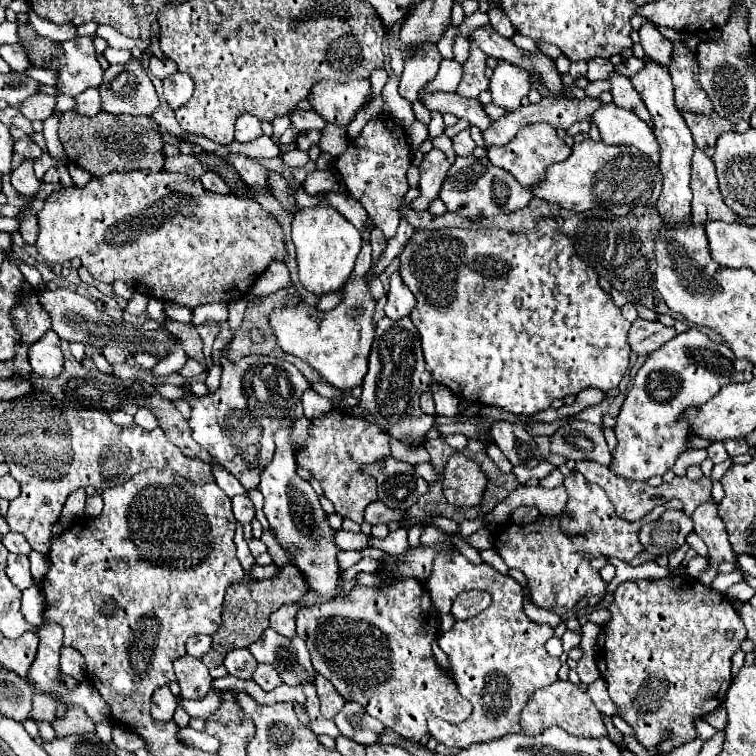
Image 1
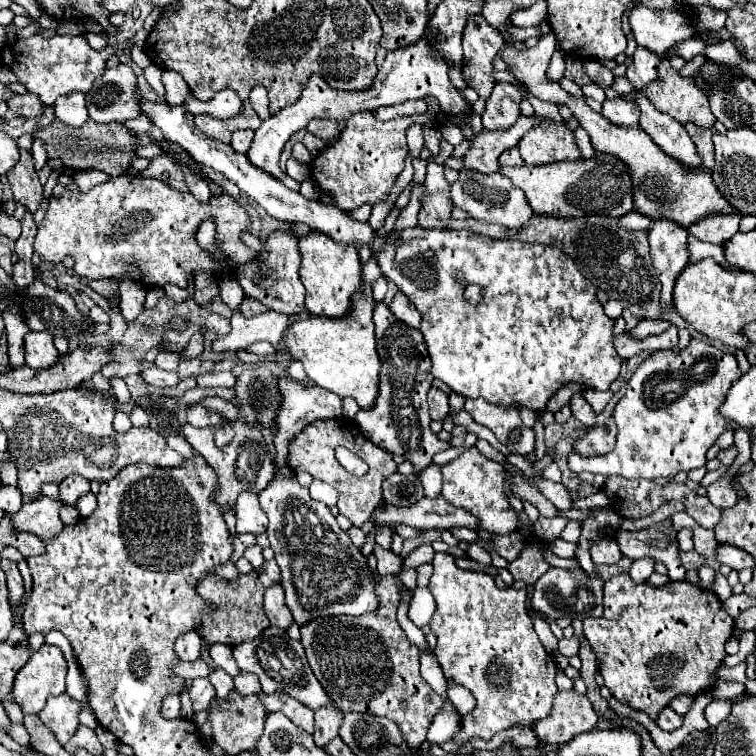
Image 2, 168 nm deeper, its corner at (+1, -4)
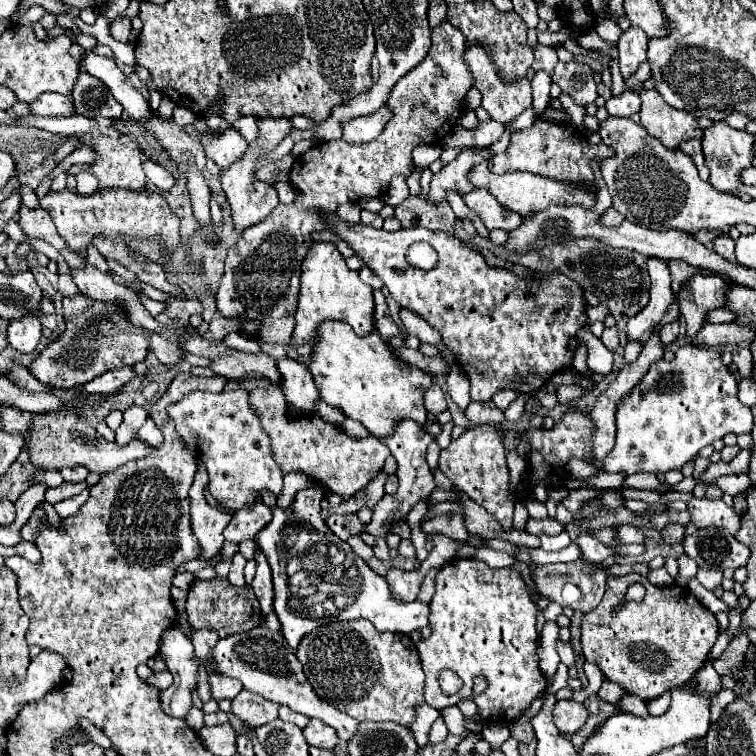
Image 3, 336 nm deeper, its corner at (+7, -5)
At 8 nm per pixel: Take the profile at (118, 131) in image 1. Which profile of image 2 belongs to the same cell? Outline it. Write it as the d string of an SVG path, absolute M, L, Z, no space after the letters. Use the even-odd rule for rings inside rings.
M91 118L81 126L81 128L71 128L59 120L53 120L49 126L39 128L33 132L33 140L41 140L45 144L47 150L47 158L59 158L63 162L63 166L73 168L73 170L103 170L109 176L119 176L125 174L129 160L137 158L133 148L133 134L129 134L129 130L119 124L97 124Z

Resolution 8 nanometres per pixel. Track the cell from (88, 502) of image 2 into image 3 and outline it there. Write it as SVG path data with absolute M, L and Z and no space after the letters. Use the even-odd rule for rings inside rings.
M81 491L79 495L75 497L69 497L69 499L63 499L61 503L55 505L55 511L61 515L61 517L71 517L71 515L77 515L81 511L81 505L85 505L85 501L89 499L89 491Z

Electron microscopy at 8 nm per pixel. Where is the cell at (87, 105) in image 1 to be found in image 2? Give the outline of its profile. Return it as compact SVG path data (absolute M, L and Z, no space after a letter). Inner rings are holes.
M65 94L63 98L59 98L59 102L55 102L53 106L55 118L69 124L69 126L83 126L87 116L87 106L85 106L85 94Z

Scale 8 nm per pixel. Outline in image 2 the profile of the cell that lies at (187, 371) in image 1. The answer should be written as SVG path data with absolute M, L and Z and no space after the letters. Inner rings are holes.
M147 368L147 370L143 370L141 372L141 378L147 382L147 384L151 384L151 386L175 386L177 382L179 382L179 378L177 378L177 372L163 372L163 370L159 370L159 368Z

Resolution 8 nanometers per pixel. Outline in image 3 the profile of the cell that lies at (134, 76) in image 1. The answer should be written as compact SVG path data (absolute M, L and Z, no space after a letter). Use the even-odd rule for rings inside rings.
M81 69L81 75L77 79L77 87L71 93L75 101L75 109L83 117L107 117L107 119L119 119L123 113L123 107L115 101L111 91L101 83L97 77L89 75Z

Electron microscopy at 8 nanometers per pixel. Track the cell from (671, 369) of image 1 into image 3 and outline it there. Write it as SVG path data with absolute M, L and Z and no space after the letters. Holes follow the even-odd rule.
M683 345L673 361L657 361L617 407L617 443L603 459L607 473L667 473L681 469L699 449L727 433L751 433L753 415L737 399L737 381L721 361L721 353L697 345Z

